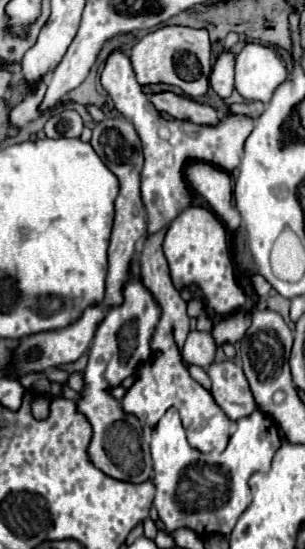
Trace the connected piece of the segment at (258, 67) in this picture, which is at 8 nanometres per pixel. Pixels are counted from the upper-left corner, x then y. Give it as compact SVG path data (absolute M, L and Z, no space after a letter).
M245 43L235 59L235 89L241 97L269 103L277 85L287 79L287 69L273 47Z

